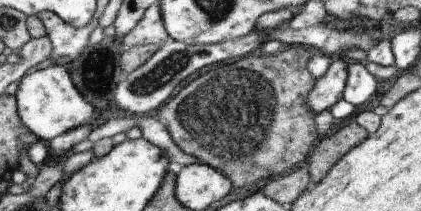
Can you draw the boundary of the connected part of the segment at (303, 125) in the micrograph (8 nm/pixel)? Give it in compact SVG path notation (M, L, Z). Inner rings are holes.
M288 45L287 48L281 48L280 51L272 55L255 53L242 57L241 59L236 59L233 62L219 64L209 70L203 71L199 76L185 83L167 104L159 108L156 115L167 125L173 140L181 150L195 156L201 163L205 163L221 171L227 178L232 180L235 187L239 188L240 186L245 186L245 184L255 184L255 182L267 180L267 178L275 179L275 176L280 177L285 172L293 171L295 166L299 167L299 162L303 163L303 160L307 160L313 144L317 142L317 138L322 137L319 130L317 130L317 122L315 122L316 112L308 104L309 95L317 82L315 76L311 74L311 70L309 70L309 60L311 60L312 55L315 55L315 51L310 50L306 46Z

